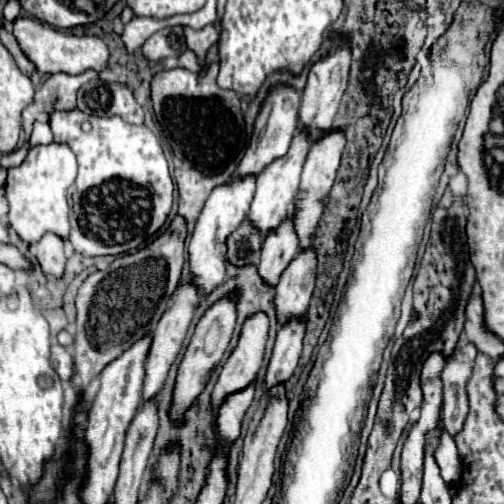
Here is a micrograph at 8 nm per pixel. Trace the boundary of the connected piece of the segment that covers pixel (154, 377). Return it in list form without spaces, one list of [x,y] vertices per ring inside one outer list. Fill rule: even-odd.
[[[184,276],[172,296],[172,306],[162,314],[154,334],[152,334],[152,348],[150,348],[150,354],[148,354],[148,362],[146,362],[146,380],[144,380],[144,390],[142,390],[142,400],[148,400],[148,398],[154,398],[160,394],[162,386],[164,386],[164,380],[168,376],[168,370],[174,362],[174,358],[178,356],[180,352],[180,346],[182,346],[182,340],[188,332],[188,326],[190,326],[190,320],[194,316],[194,310],[198,306],[198,286],[192,282],[190,276]]]

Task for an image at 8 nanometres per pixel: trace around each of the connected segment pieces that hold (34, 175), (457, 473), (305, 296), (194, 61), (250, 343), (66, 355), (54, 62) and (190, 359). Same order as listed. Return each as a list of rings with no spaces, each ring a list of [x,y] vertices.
[[[64,144],[34,146],[26,160],[18,168],[8,170],[6,178],[6,198],[8,198],[8,226],[18,232],[22,242],[38,242],[46,232],[68,240],[68,188],[76,178],[76,156]]]
[[[442,432],[440,442],[436,446],[436,462],[442,470],[442,478],[448,486],[458,486],[462,478],[462,462],[458,456],[458,448],[454,438],[448,432]]]
[[[302,248],[292,262],[282,272],[276,284],[276,312],[278,320],[284,324],[284,318],[292,314],[304,314],[316,282],[316,250]]]
[[[186,50],[186,52],[180,56],[178,66],[180,66],[180,68],[186,68],[186,70],[190,70],[190,72],[194,72],[194,74],[202,72],[202,66],[200,66],[200,62],[198,62],[198,56],[196,56],[192,50]]]
[[[256,312],[244,320],[238,344],[226,360],[216,382],[216,390],[212,392],[212,398],[216,398],[216,406],[220,406],[220,398],[224,398],[224,394],[232,394],[232,390],[242,390],[244,386],[248,386],[248,382],[256,378],[264,358],[268,326],[270,320],[264,312]]]
[[[60,344],[52,346],[50,362],[52,362],[54,370],[58,372],[60,380],[70,380],[72,378],[72,356],[64,346],[60,346]]]
[[[16,18],[14,26],[12,26],[12,34],[18,40],[26,58],[30,62],[34,62],[34,66],[42,74],[64,72],[64,74],[76,76],[76,74],[82,74],[90,68],[106,70],[106,66],[108,66],[108,48],[96,36],[72,36],[72,34],[56,30],[48,24],[42,24],[36,18]]]
[[[232,292],[226,298],[216,300],[204,312],[204,316],[198,320],[194,336],[192,336],[192,340],[186,348],[186,354],[180,362],[180,368],[178,368],[178,378],[176,378],[176,388],[174,388],[174,406],[172,406],[172,412],[170,412],[174,422],[180,422],[180,418],[184,416],[184,406],[188,406],[188,402],[192,402],[192,398],[196,398],[204,390],[204,386],[208,384],[210,374],[214,372],[216,364],[222,360],[222,354],[230,344],[232,330],[234,330],[234,324],[236,324],[238,298],[240,298],[240,294]]]

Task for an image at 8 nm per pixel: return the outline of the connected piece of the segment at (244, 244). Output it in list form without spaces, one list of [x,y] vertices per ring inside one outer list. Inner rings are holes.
[[[246,216],[242,220],[242,224],[226,240],[226,246],[228,246],[226,260],[238,268],[250,266],[250,264],[254,264],[250,254],[260,254],[262,242],[264,242],[264,238],[262,238],[260,230]]]

